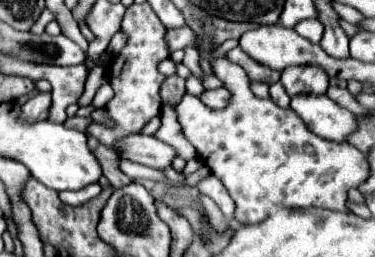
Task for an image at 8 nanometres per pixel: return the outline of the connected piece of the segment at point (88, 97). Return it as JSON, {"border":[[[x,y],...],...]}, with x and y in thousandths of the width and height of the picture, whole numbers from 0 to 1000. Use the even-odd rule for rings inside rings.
{"border":[[[253,257],[229,315],[229,342],[224,362],[208,389],[208,409],[213,416],[237,412],[245,401],[245,389],[259,358],[259,346],[283,319],[285,280],[269,257]]]}

